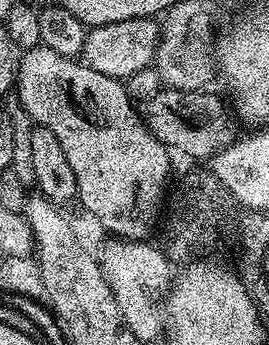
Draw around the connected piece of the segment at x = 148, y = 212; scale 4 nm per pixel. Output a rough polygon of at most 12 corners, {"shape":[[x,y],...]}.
{"shape":[[43,44],[16,67],[76,198],[113,239],[147,233],[168,147],[119,78]]}

